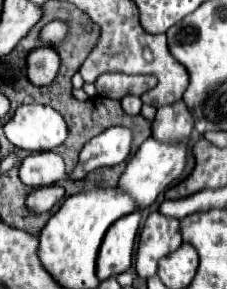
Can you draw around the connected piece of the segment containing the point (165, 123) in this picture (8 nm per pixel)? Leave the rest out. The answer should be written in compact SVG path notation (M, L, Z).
M184 100L160 106L156 118L152 120L152 136L162 142L180 142L180 138L190 136L194 128L194 118Z

